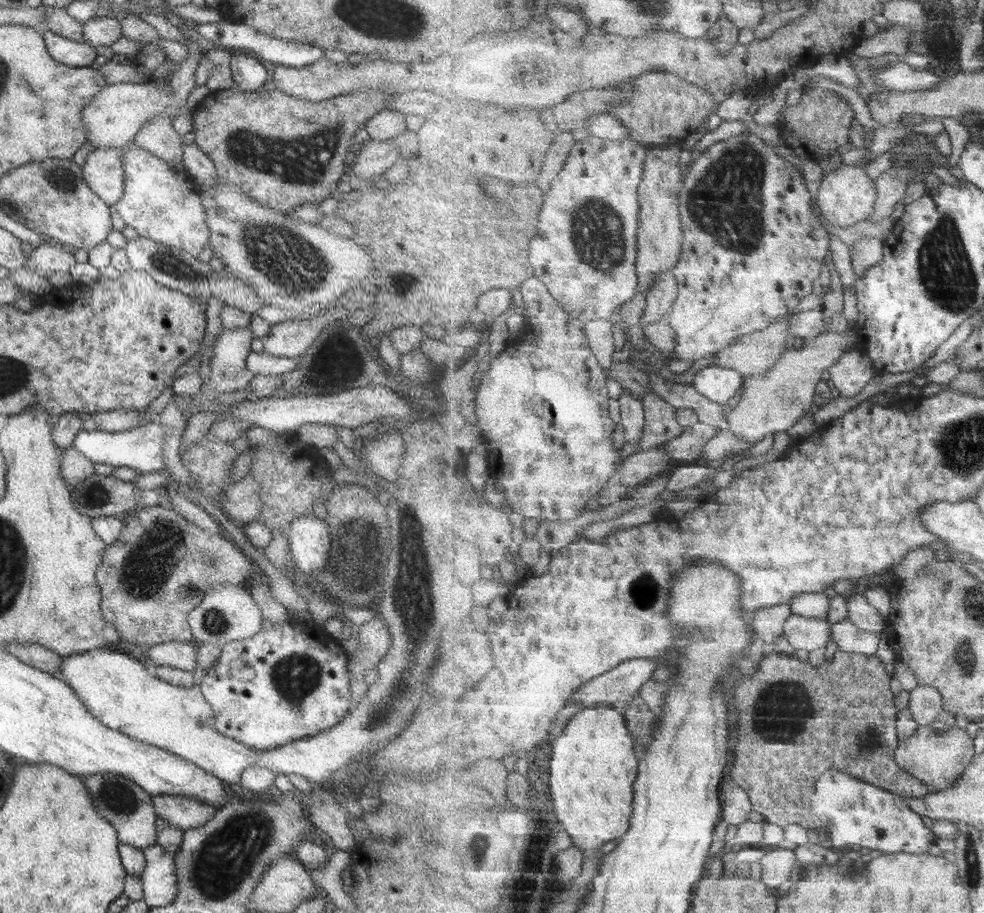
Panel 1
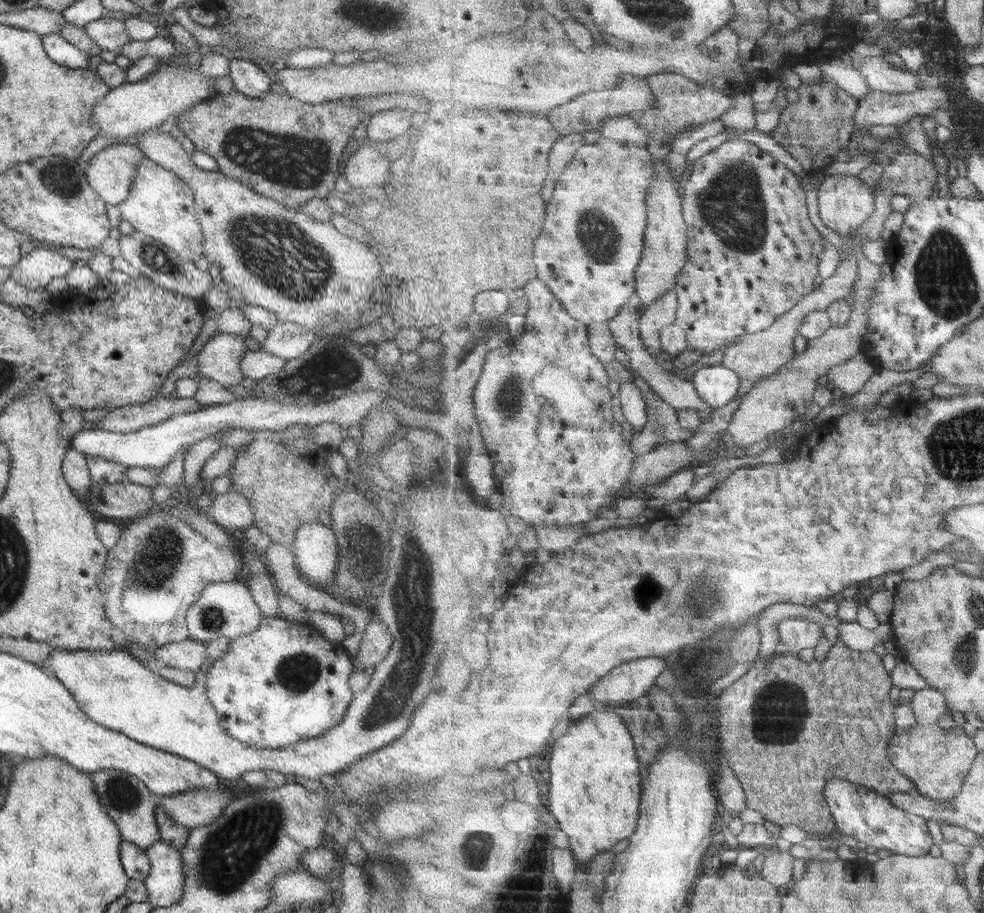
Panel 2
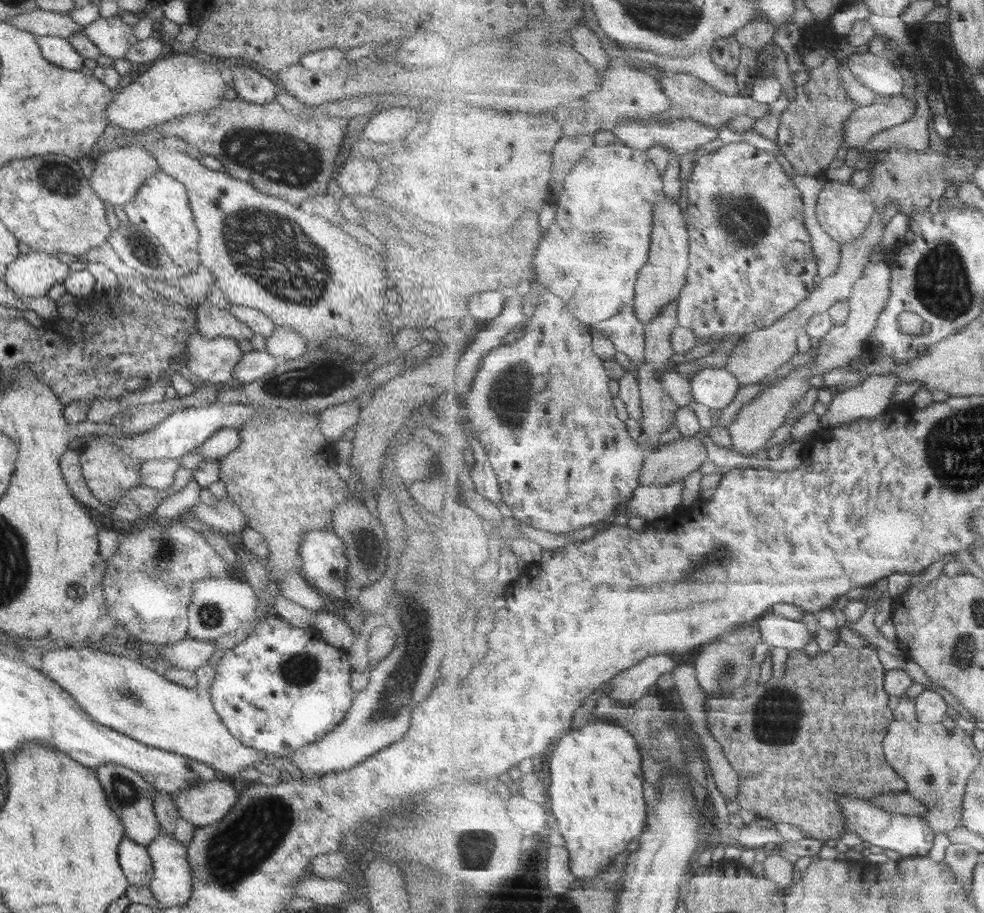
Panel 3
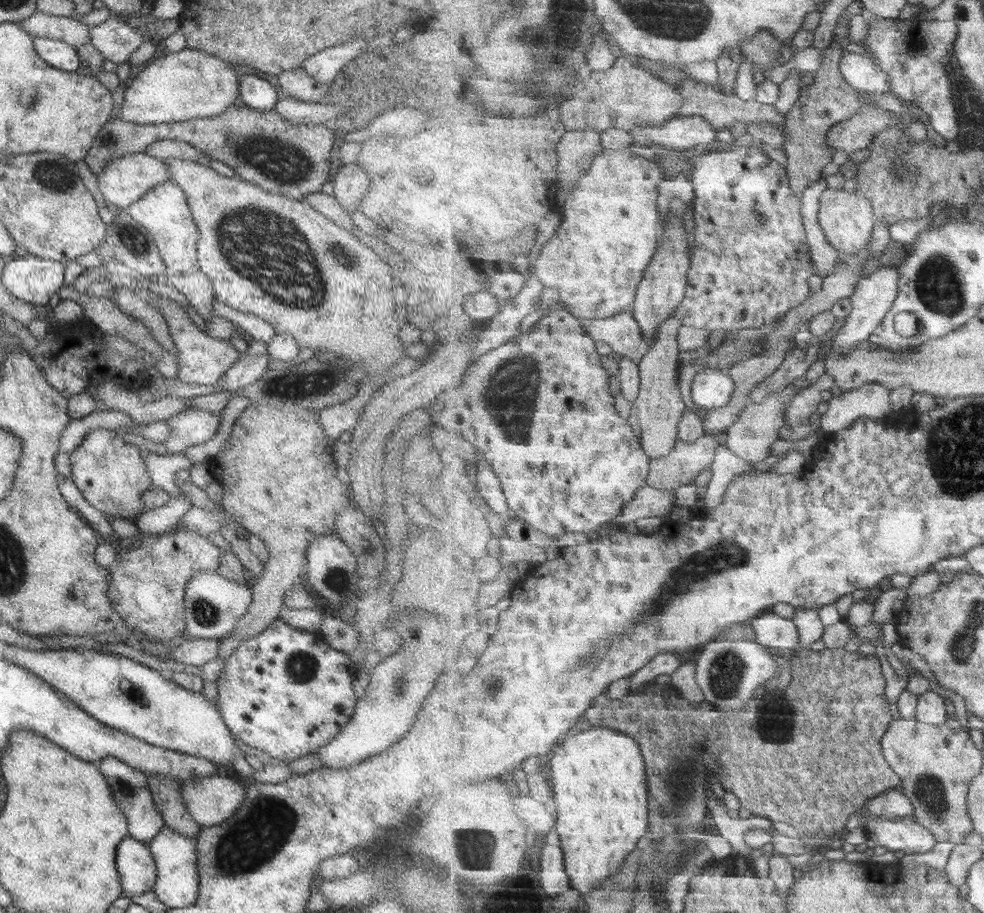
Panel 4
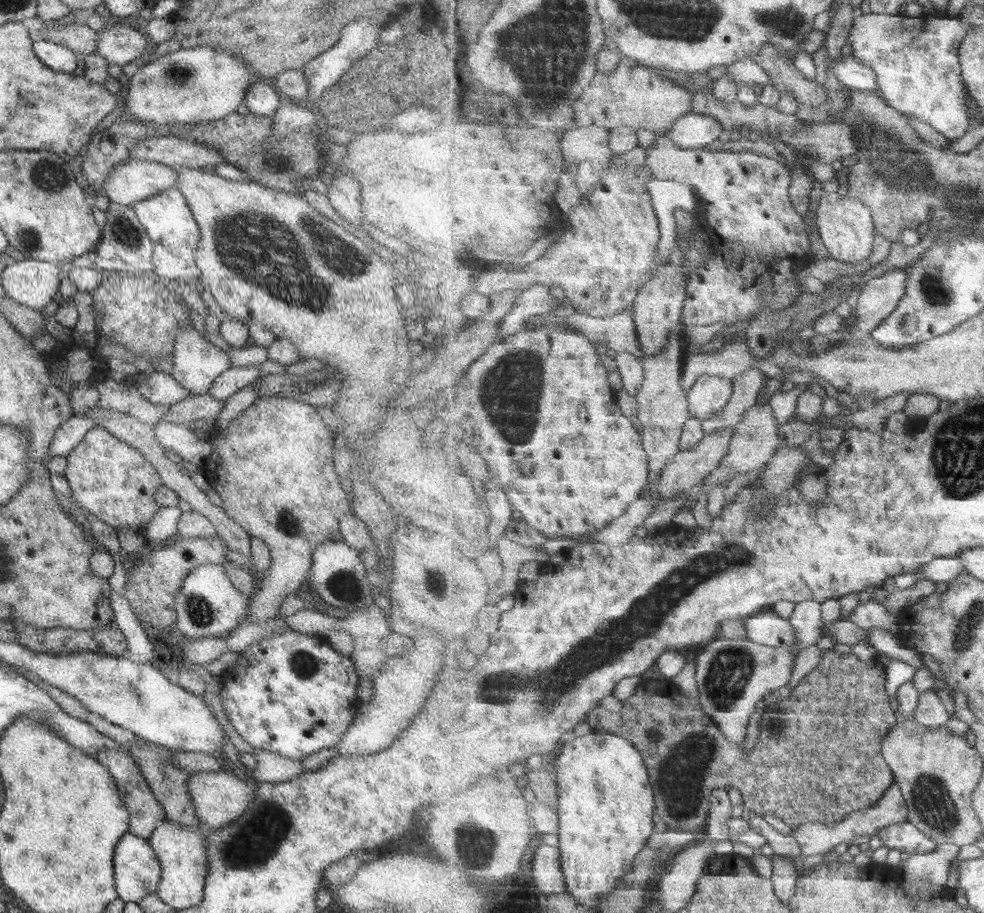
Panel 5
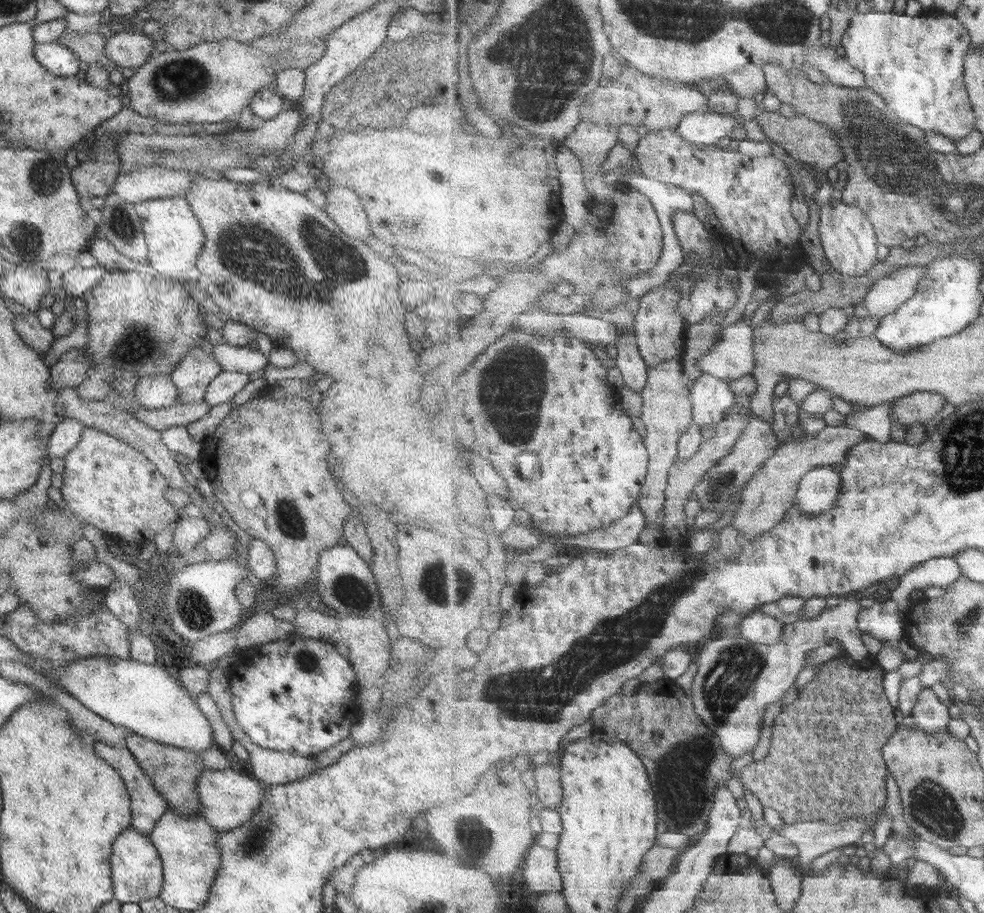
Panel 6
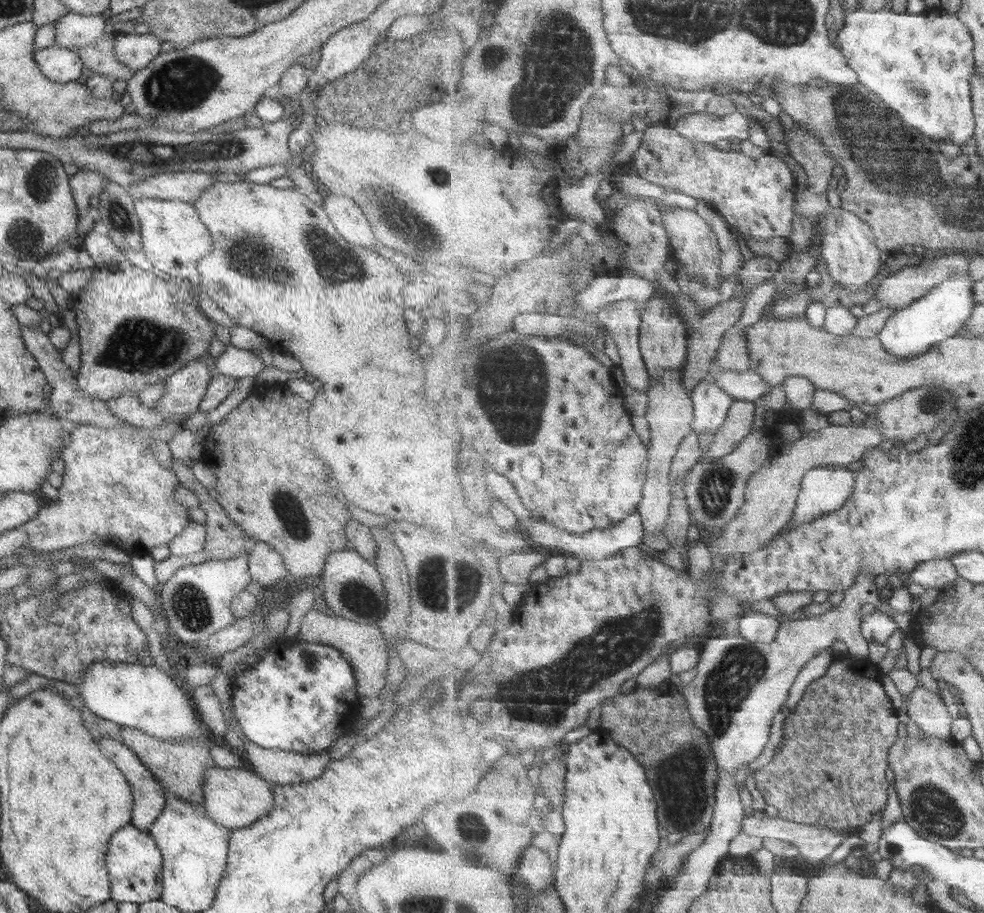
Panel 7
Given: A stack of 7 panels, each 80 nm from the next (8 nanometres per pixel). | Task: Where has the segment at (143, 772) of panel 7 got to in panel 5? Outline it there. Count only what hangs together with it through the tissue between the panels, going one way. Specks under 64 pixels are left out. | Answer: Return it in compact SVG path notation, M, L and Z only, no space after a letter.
M99 750L97 762L109 772L109 776L115 782L117 794L121 798L121 802L127 807L128 818L128 833L136 835L137 838L148 840L151 832L155 830L159 823L164 819L164 810L162 806L157 804L153 794L151 794L148 785L146 784L140 769L128 754L119 754L114 750Z

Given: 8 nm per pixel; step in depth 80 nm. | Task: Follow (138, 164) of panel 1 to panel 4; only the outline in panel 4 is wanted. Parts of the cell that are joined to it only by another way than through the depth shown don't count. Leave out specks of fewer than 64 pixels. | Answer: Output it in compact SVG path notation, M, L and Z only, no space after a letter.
M170 179L154 186L146 192L137 202L126 208L129 216L138 224L148 230L148 233L157 243L160 261L163 263L165 276L189 274L197 272L196 242L198 230L192 221L186 198L181 189Z

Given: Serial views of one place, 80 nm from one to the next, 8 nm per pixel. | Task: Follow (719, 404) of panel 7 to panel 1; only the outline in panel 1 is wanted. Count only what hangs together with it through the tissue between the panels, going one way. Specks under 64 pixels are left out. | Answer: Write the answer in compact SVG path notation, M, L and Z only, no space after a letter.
M717 364L700 370L694 376L694 387L709 400L725 405L737 390L744 386L744 375L738 370L725 368Z

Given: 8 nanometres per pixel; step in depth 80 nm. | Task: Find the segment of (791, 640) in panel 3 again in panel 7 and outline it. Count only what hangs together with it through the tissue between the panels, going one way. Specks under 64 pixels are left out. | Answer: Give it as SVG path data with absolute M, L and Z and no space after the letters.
M744 612L740 615L739 634L751 642L770 643L776 639L779 620L760 612Z

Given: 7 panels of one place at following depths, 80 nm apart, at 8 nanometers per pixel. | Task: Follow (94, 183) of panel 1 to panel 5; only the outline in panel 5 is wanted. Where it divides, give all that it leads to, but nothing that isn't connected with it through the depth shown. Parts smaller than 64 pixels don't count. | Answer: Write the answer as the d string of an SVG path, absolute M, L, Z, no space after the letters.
M132 158L114 166L102 186L103 196L123 206L132 206L167 188L176 188L178 172L158 162Z

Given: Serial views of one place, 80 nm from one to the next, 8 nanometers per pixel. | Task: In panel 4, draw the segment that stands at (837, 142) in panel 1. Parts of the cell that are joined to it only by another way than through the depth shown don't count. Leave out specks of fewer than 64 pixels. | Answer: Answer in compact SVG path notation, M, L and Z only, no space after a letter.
M841 17L837 20L821 68L815 73L814 83L800 91L799 105L787 116L786 131L783 132L786 143L783 150L788 159L786 166L793 192L799 194L799 197L808 186L822 179L823 168L833 160L835 150L827 141L830 128L849 120L863 107L858 92L843 77L840 69L847 58L843 46L848 40L849 19Z

